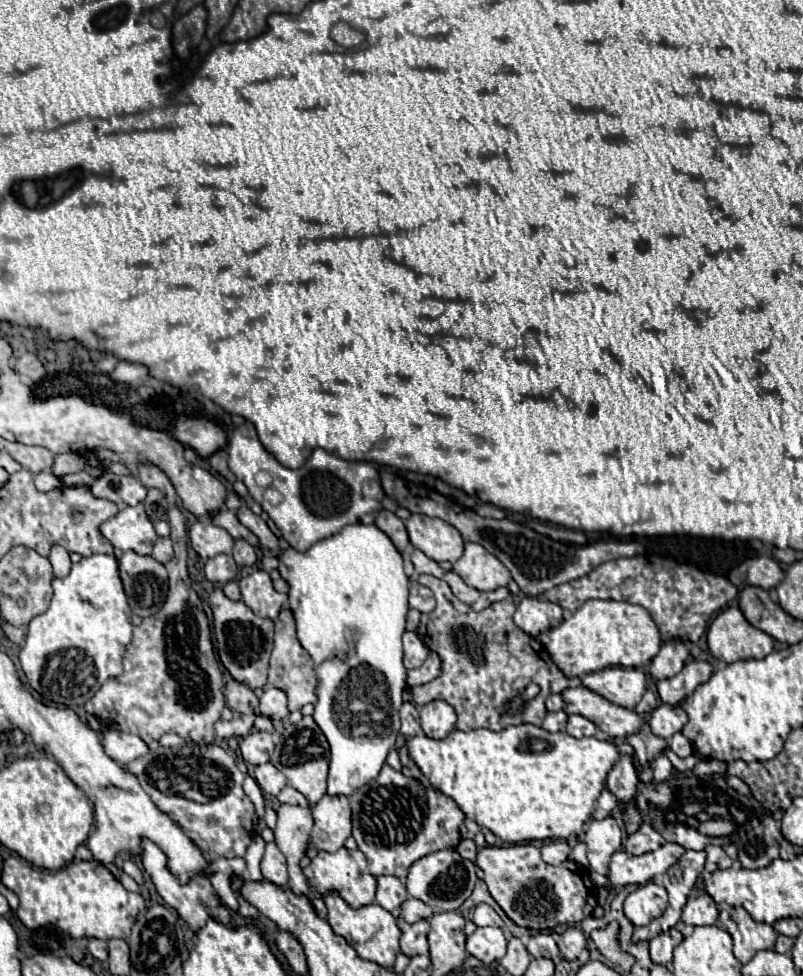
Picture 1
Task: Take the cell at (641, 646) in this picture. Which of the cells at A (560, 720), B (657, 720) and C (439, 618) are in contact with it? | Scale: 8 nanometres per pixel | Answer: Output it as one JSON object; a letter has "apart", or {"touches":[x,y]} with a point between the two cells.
{"A":"apart","B":"apart","C":{"touches":[553,661]}}

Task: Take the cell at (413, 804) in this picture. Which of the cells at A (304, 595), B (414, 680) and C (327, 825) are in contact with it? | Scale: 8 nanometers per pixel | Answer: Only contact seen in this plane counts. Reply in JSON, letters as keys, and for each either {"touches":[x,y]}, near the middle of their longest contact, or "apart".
{"A":{"touches":[366,782]},"B":"apart","C":{"touches":[351,816]}}

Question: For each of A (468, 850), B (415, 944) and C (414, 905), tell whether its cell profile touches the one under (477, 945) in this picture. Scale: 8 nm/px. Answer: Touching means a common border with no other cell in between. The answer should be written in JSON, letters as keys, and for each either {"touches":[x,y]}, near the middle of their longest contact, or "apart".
{"A":"apart","B":"apart","C":"apart"}

